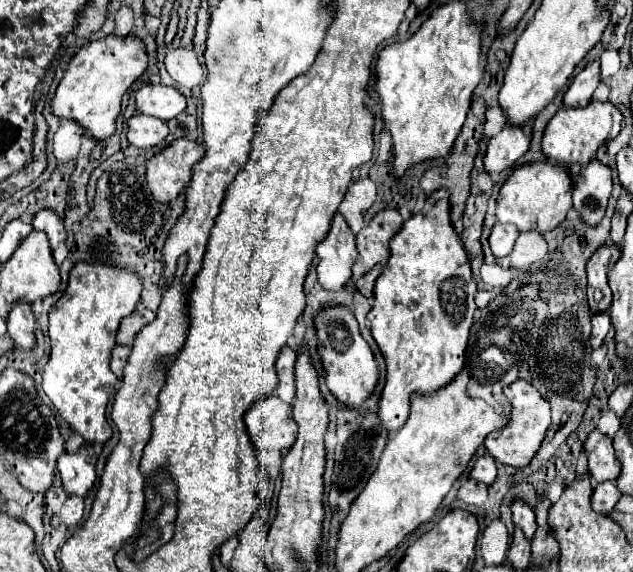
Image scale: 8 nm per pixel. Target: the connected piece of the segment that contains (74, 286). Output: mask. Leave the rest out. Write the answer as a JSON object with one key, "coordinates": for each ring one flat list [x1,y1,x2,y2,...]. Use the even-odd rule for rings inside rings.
{"coordinates":[[79,262,69,274,69,284,63,296,49,310,49,362,43,368,43,390,57,408,59,416,69,428,85,438,89,444,101,444,111,438,111,426,107,422,107,402,115,392,117,376,109,368,111,352,117,346,115,334,125,316,129,316,141,298,141,280,127,268,115,268,107,264,85,264]]}

